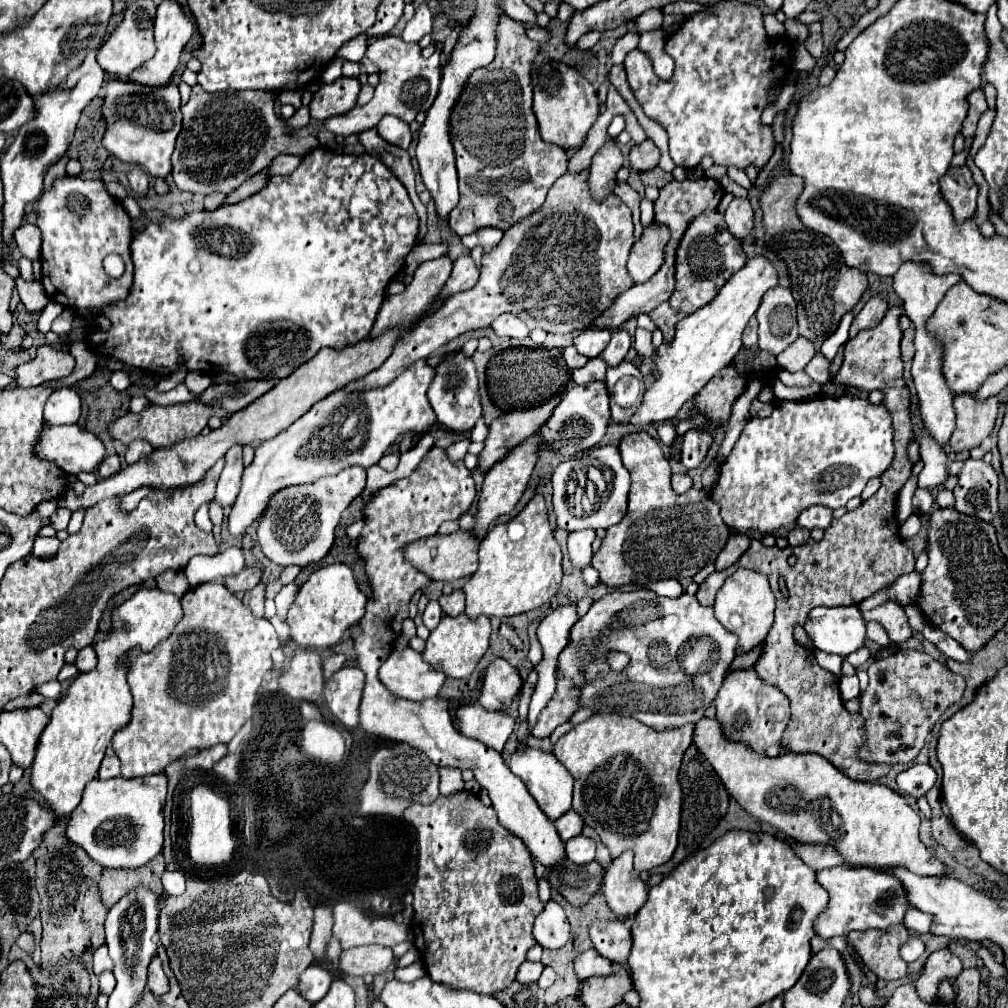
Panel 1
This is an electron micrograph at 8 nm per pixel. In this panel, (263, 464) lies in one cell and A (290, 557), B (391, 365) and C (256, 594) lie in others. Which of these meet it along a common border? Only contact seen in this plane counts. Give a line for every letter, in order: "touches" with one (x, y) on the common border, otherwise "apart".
A: touches (340, 471)
B: touches (385, 385)
C: apart

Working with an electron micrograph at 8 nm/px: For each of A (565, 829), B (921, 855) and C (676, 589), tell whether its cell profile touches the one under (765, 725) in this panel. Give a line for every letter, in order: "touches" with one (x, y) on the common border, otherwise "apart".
A: apart
B: touches (741, 743)
C: apart

